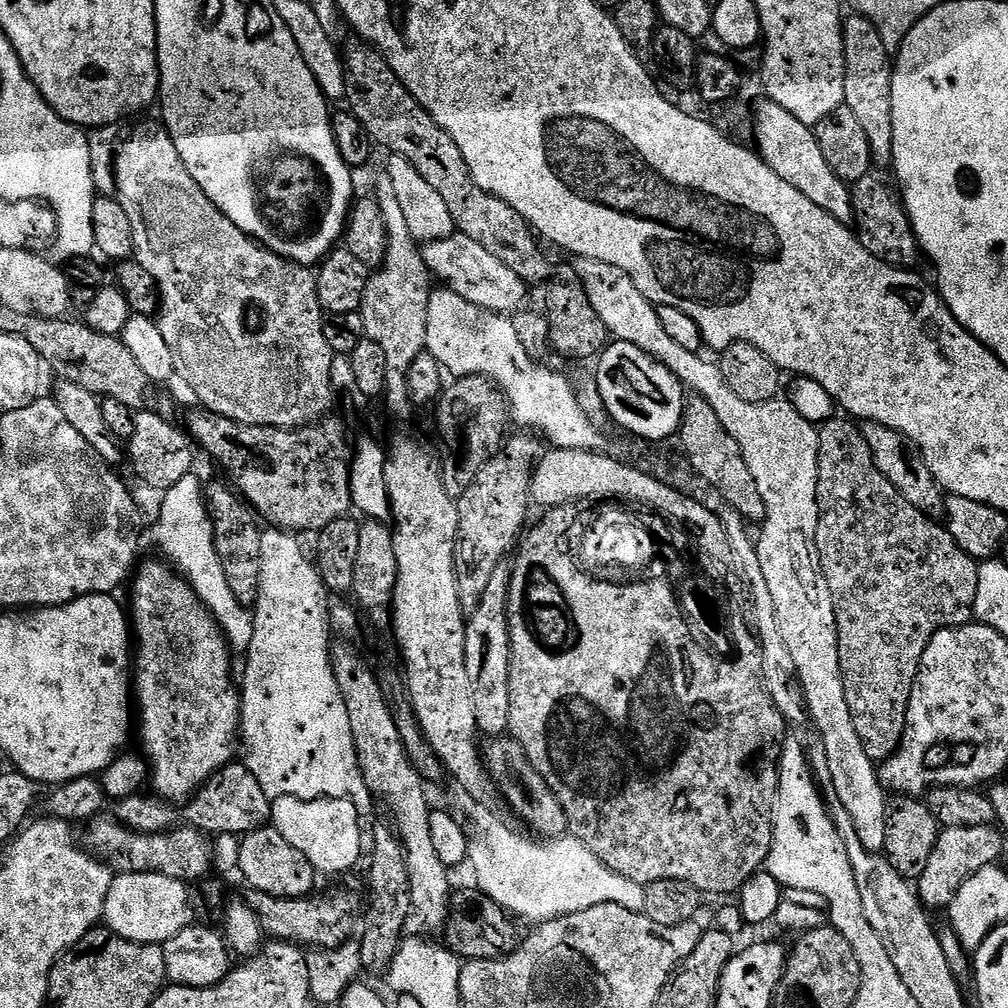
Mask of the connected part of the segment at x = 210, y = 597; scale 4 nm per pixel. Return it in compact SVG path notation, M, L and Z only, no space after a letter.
M183 476L163 493L164 501L160 504L160 513L152 524L152 540L156 543L157 550L164 552L160 553L163 559L188 581L189 586L196 591L198 599L220 623L220 629L229 645L237 653L240 651L240 654L244 654L250 646L250 638L254 638L252 612L234 598L234 593L226 582L226 570L222 570L222 562L216 553L212 523L209 522L208 511L204 506L202 484L201 481L196 481L194 476Z

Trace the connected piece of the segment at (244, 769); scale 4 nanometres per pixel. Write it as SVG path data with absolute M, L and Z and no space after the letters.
M233 762L220 768L199 791L185 803L185 823L201 832L214 834L237 834L243 836L269 823L271 797L265 794L253 772L242 762Z

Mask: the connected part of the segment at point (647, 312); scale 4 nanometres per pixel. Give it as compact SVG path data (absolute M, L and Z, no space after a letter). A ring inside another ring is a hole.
M579 258L576 263L575 279L583 284L586 298L590 298L590 306L598 313L598 318L606 322L606 330L613 341L621 340L638 346L646 354L666 365L680 379L685 389L701 396L712 407L712 415L722 422L728 435L738 444L746 466L750 466L753 485L764 503L764 518L760 532L760 540L755 541L758 550L758 562L762 562L762 574L774 597L774 614L778 614L778 630L782 634L782 642L786 642L786 650L790 650L790 658L794 658L796 679L800 681L800 690L804 693L807 715L816 723L820 731L820 740L824 743L824 760L828 763L828 776L832 779L832 792L836 795L835 803L846 814L850 814L850 822L858 834L858 842L866 846L866 850L883 853L886 842L886 806L890 796L883 784L877 761L871 760L862 746L862 738L858 738L858 730L854 730L854 718L850 718L850 706L846 706L846 690L842 682L842 670L838 658L838 630L834 602L830 594L828 579L820 565L820 555L816 545L818 534L818 454L820 453L820 434L817 425L811 424L787 399L777 398L754 405L744 402L734 394L720 372L719 363L703 360L700 352L691 352L678 346L659 320L657 305L634 286L630 274L626 270L618 270L618 266L610 266L610 262L598 262L590 258Z

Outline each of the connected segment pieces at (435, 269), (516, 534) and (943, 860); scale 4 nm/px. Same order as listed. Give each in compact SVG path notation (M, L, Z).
M455 232L425 245L421 252L429 272L472 305L497 314L515 314L527 307L529 285L472 238Z
M512 434L505 439L504 447L494 458L490 458L490 462L486 462L486 466L482 466L478 478L470 482L466 494L462 494L456 501L458 510L456 581L458 602L466 614L476 609L494 570L498 570L498 566L505 563L504 555L517 547L529 523L532 472L542 455L542 447L540 448L542 440L536 434L520 435L524 436Z
M953 826L941 827L940 837L934 846L934 854L930 854L930 862L926 862L926 870L922 870L918 881L920 903L929 910L955 905L956 896L960 893L962 882L966 882L978 870L993 867L996 860L1004 852L1005 833L999 827L986 826Z

